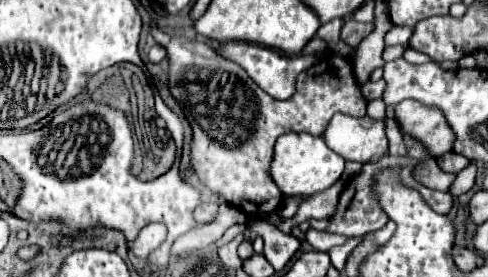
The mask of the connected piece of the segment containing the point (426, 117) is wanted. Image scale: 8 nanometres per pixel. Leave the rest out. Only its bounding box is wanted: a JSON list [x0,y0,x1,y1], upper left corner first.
[395,99,453,159]

